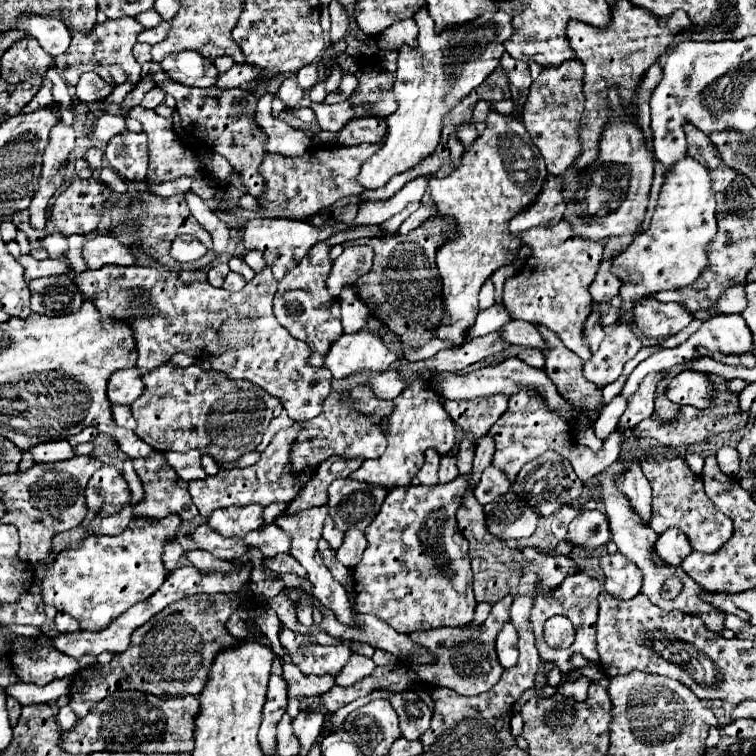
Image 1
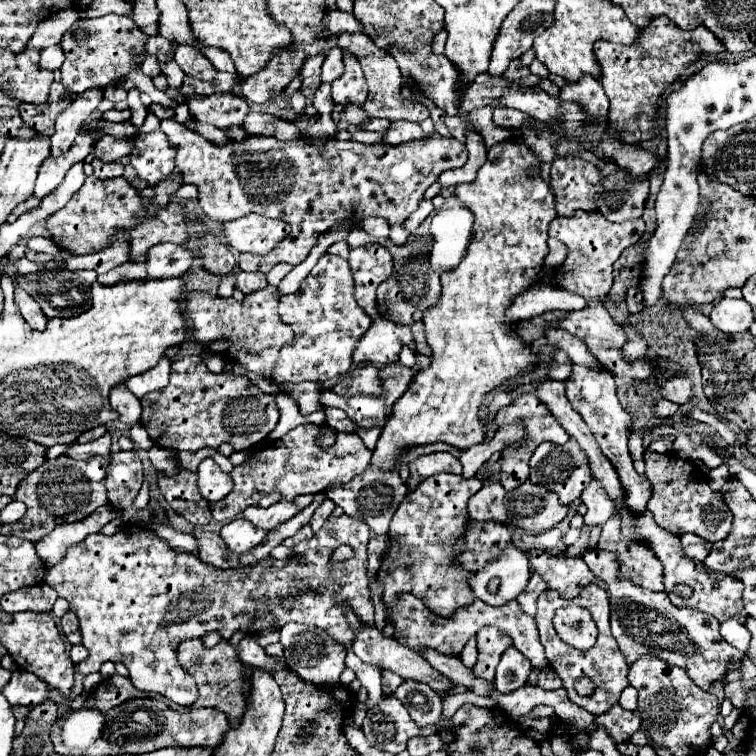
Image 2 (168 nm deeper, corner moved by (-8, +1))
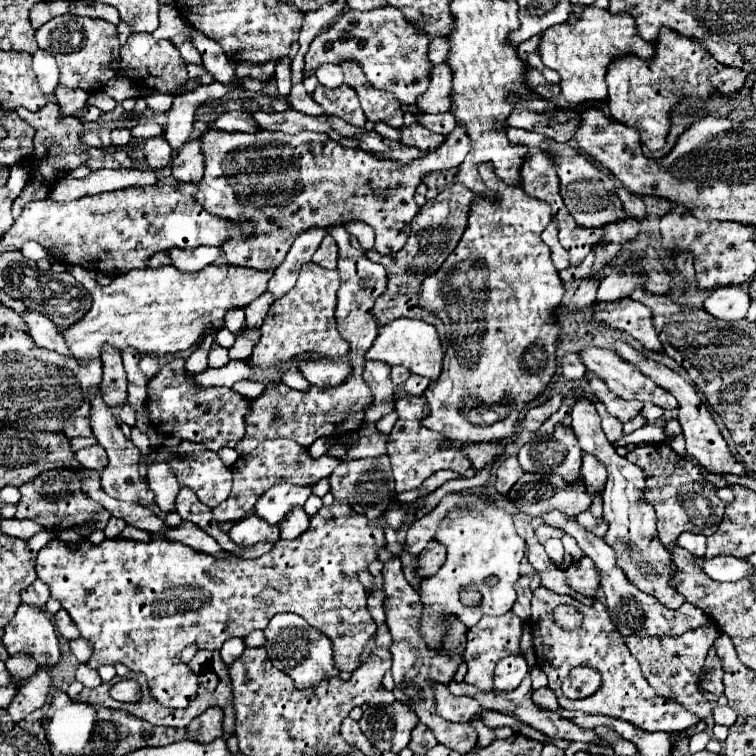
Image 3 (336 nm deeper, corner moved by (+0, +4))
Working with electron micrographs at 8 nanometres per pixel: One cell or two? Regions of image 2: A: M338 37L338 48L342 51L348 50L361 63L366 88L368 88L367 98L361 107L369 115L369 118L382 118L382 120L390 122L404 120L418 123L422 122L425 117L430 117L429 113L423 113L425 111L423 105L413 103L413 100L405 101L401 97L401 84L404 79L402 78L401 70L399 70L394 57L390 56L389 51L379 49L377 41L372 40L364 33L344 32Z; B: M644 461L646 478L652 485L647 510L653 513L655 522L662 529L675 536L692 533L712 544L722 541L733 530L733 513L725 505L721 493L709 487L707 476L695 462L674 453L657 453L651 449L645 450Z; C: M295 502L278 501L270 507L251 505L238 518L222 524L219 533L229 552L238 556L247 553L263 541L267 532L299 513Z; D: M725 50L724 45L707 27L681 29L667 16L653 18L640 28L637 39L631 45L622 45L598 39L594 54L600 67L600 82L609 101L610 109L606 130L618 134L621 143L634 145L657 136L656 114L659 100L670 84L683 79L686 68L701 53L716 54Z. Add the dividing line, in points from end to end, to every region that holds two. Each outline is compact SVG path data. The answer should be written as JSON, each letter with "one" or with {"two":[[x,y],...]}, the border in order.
{"A":"one","B":"one","C":{"two":[[238,516],[245,518],[255,527],[268,531]]},"D":"one"}

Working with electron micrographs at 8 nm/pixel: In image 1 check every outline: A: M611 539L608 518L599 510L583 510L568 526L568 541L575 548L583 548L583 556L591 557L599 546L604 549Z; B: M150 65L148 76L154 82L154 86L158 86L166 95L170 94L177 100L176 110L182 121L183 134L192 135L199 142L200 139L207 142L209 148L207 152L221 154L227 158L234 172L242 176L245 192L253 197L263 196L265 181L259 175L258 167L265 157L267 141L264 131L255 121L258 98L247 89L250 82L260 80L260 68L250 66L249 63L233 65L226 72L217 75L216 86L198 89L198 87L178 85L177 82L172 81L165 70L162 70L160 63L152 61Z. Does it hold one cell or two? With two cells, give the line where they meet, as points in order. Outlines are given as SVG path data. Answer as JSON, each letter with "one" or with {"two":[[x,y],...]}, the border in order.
{"A":"one","B":{"two":[[215,86],[221,89],[238,86],[246,87]]}}

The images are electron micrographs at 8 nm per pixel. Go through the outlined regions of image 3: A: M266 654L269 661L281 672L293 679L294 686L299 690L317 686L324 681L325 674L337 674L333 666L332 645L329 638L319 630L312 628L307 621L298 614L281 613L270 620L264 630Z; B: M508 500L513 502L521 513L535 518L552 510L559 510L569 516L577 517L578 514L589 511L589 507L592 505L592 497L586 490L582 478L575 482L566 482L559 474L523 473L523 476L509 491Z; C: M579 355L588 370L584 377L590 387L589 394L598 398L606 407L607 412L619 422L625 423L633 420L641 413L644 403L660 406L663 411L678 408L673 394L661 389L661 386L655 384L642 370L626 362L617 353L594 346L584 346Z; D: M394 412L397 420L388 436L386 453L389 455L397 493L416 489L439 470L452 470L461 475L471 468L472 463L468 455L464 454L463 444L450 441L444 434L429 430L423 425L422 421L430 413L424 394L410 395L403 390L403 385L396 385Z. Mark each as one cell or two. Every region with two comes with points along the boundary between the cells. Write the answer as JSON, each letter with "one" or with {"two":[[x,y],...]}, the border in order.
{"A":"one","B":"one","C":{"two":[[588,371],[591,370],[612,391],[621,397],[629,400],[639,399],[644,402]]},"D":"one"}

